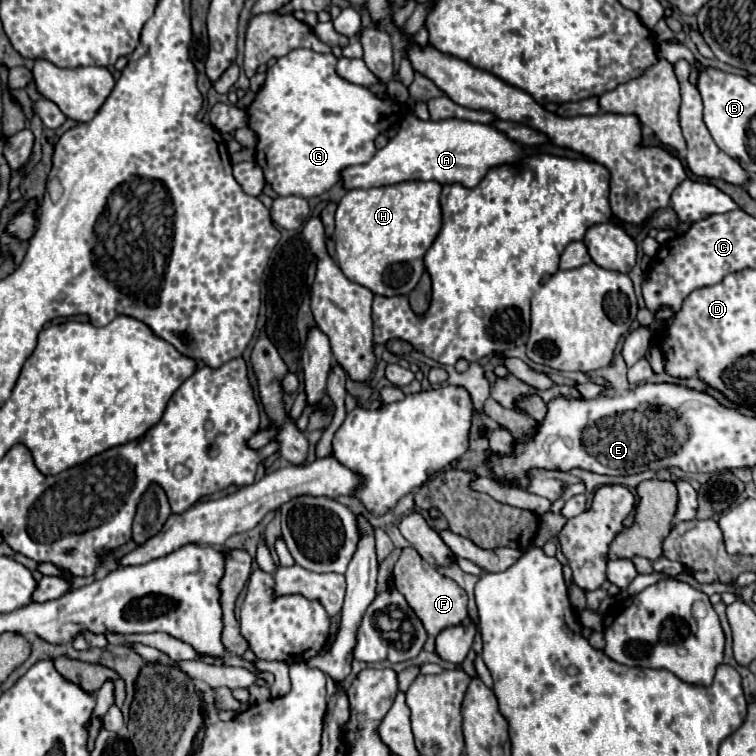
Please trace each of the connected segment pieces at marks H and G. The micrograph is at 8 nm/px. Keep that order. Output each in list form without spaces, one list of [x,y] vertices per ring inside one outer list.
[[[404,181],[388,187],[378,189],[350,189],[336,211],[336,259],[342,269],[342,273],[370,289],[374,295],[382,297],[396,297],[396,295],[408,295],[416,283],[420,281],[424,273],[424,253],[436,239],[442,215],[440,215],[440,191],[442,185],[436,181]]]
[[[296,49],[280,57],[266,73],[266,81],[248,111],[248,127],[256,133],[256,163],[264,171],[266,183],[282,197],[300,195],[316,197],[326,193],[340,181],[346,167],[362,165],[376,153],[374,141],[382,129],[390,129],[400,117],[400,103],[386,97],[376,97],[370,89],[348,83],[336,73],[336,57],[332,53],[316,53],[308,49]]]

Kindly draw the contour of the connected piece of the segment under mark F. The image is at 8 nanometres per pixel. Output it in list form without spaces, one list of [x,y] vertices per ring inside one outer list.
[[[412,547],[404,549],[400,559],[396,561],[394,575],[392,575],[392,585],[394,585],[394,589],[398,589],[406,597],[408,605],[414,609],[414,613],[422,621],[424,629],[432,637],[436,637],[444,627],[460,625],[468,617],[468,595],[466,595],[466,591],[462,587],[458,587],[452,579],[438,573]]]

